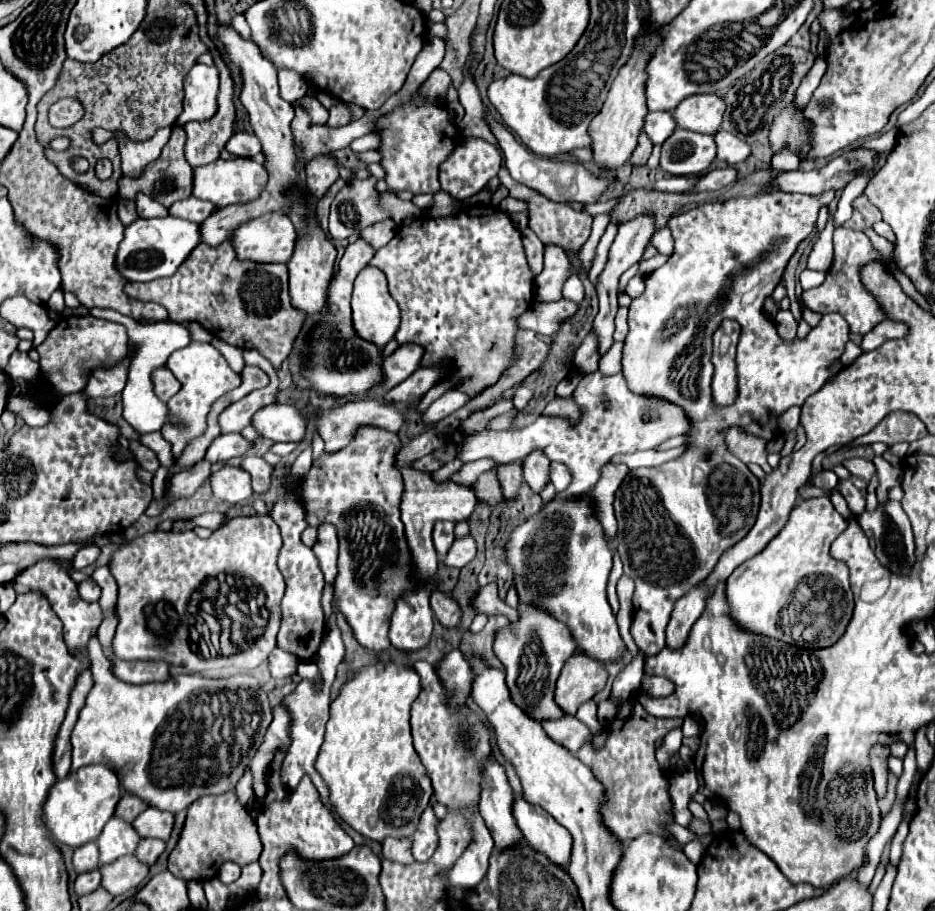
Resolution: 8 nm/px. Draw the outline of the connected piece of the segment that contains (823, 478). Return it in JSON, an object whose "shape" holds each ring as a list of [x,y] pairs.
{"shape":[[[822,470],[813,479],[813,485],[823,489],[833,489],[838,483],[838,477],[832,470]]]}

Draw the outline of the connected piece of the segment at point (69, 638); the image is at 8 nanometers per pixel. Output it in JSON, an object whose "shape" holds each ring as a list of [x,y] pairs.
{"shape":[[[46,557],[42,561],[36,561],[34,565],[26,567],[24,571],[20,571],[12,585],[14,585],[16,593],[28,593],[30,589],[40,589],[48,597],[52,609],[56,611],[56,615],[64,623],[66,645],[70,647],[70,651],[78,651],[78,647],[86,647],[90,635],[96,633],[96,629],[102,621],[102,609],[100,609],[98,603],[86,603],[86,601],[80,599],[78,585],[70,577],[70,567],[72,567],[72,561],[60,561],[60,559]]]}

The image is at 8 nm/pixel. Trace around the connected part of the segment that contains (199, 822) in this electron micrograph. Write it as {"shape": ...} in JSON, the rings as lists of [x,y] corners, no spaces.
{"shape":[[[236,791],[220,795],[206,795],[188,807],[188,815],[178,839],[178,845],[168,857],[168,869],[180,879],[208,881],[216,877],[216,867],[224,861],[234,861],[240,867],[258,861],[262,853],[262,841],[258,835],[256,821],[248,809],[240,803]]]}

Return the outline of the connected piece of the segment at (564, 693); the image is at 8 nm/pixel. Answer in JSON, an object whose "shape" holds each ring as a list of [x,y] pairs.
{"shape":[[[576,653],[572,655],[556,681],[554,689],[554,701],[566,715],[576,715],[578,707],[586,701],[590,701],[598,691],[606,685],[606,669],[600,661]]]}

